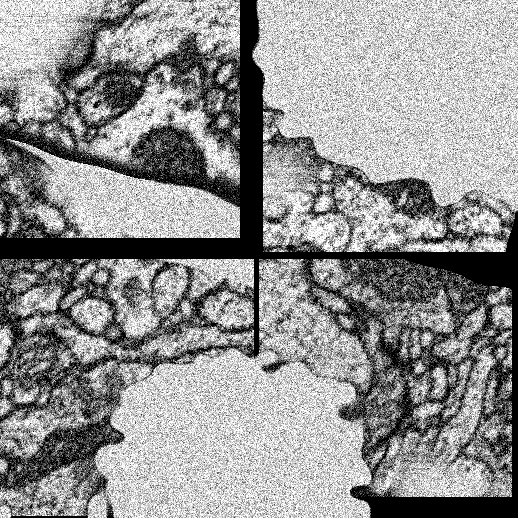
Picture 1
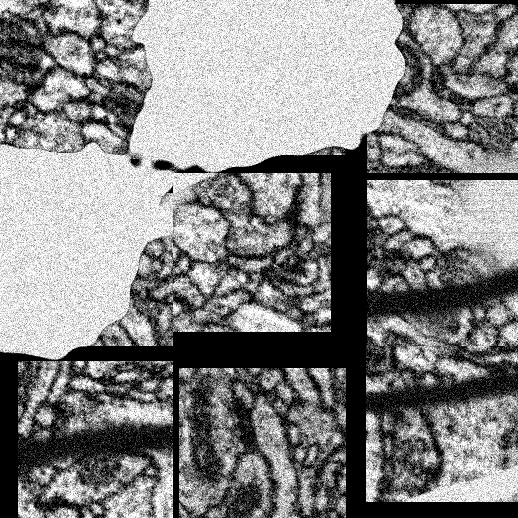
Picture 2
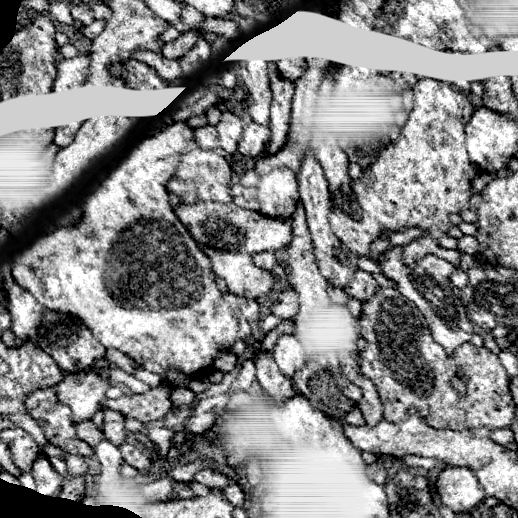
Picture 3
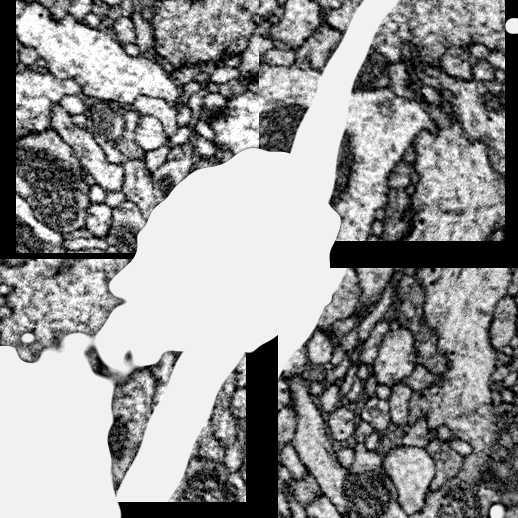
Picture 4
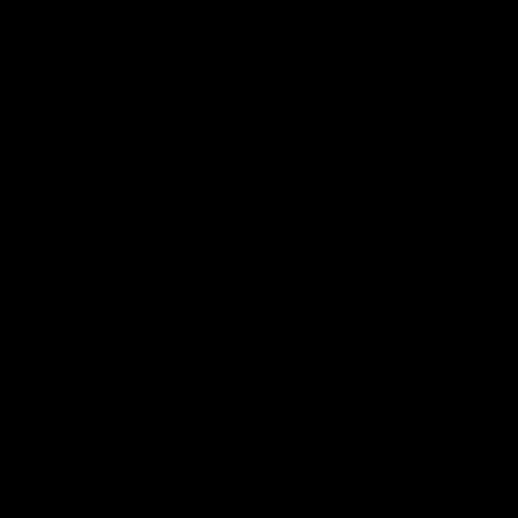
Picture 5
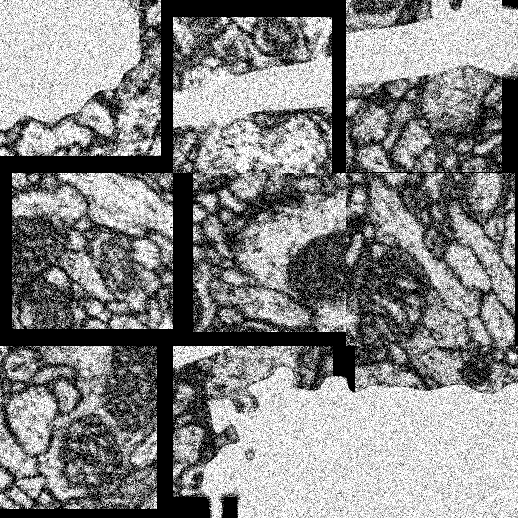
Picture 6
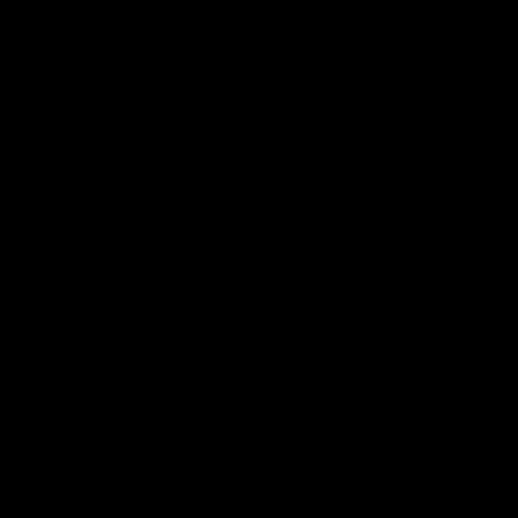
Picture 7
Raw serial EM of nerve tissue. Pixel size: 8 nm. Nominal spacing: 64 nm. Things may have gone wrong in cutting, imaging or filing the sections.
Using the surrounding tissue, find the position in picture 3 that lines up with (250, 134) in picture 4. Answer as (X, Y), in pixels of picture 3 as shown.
(194, 313)

